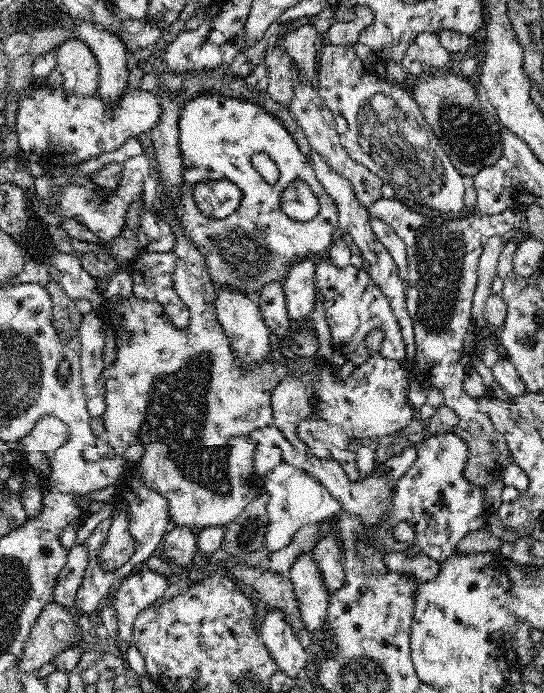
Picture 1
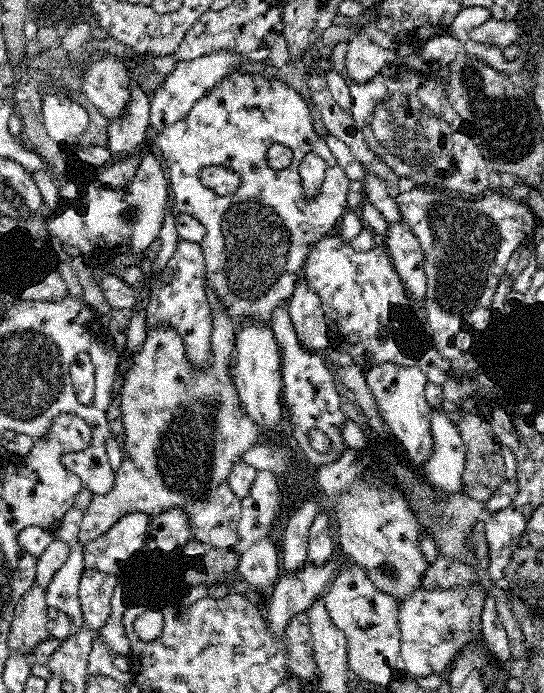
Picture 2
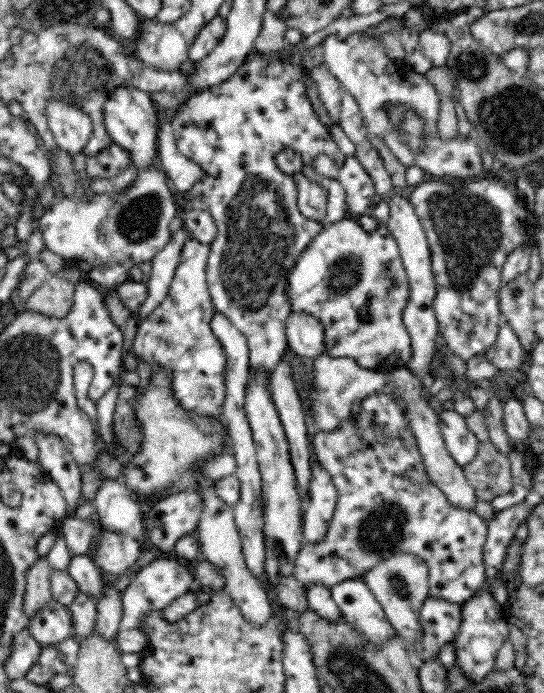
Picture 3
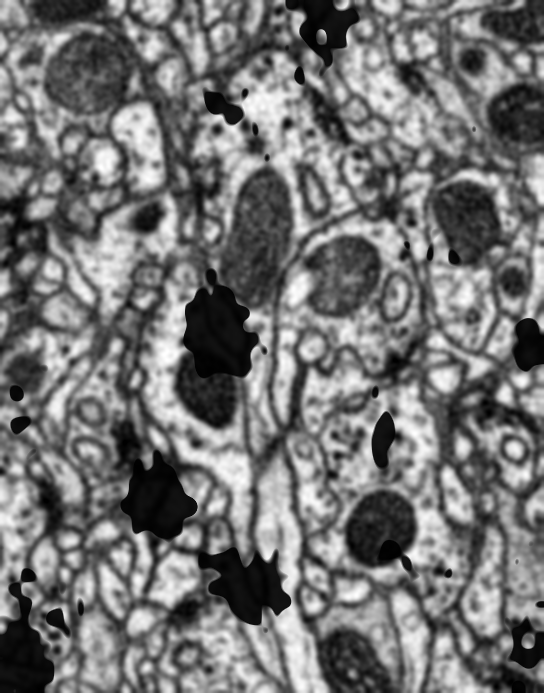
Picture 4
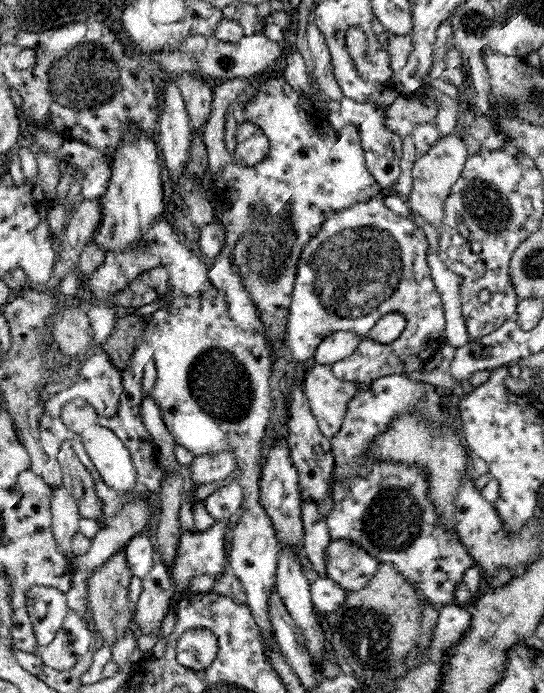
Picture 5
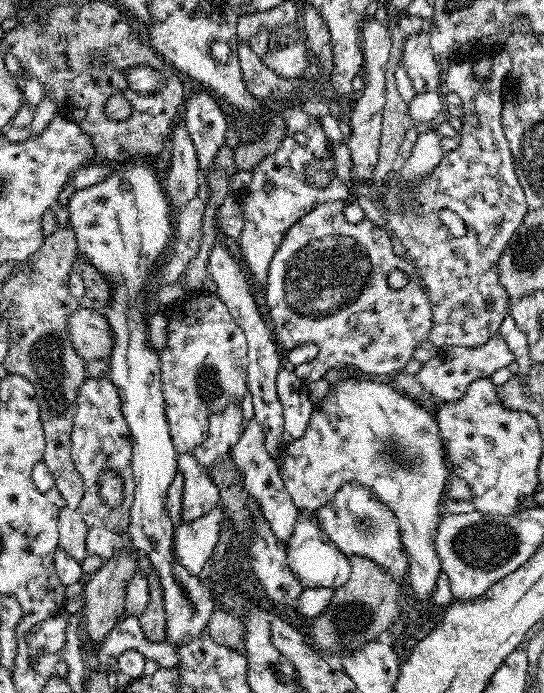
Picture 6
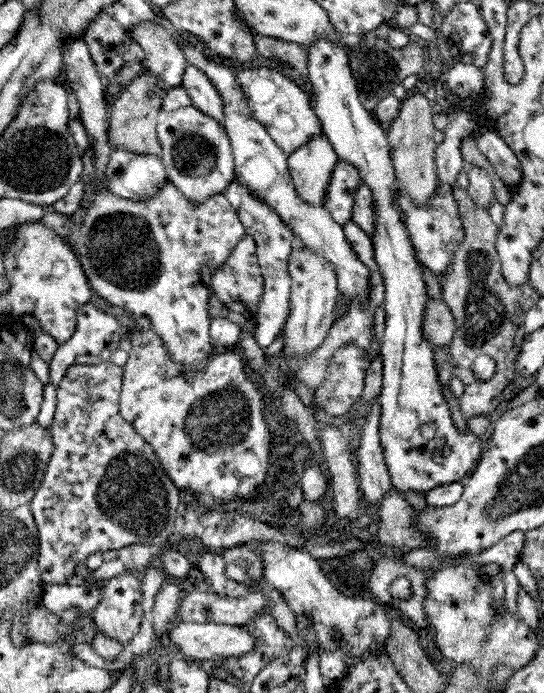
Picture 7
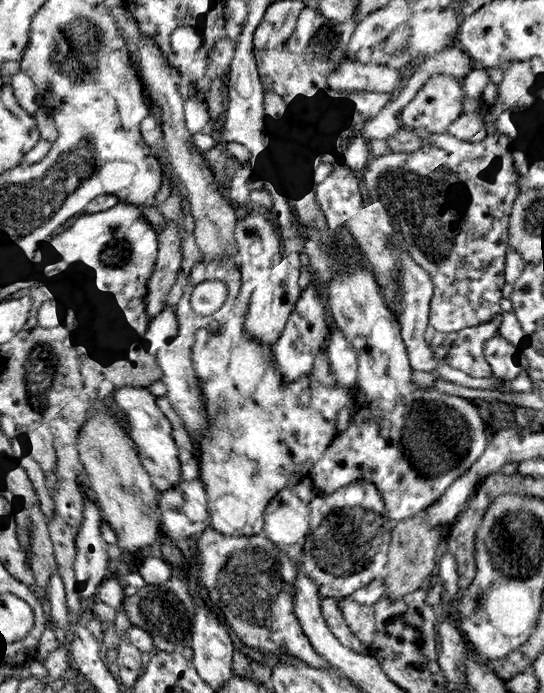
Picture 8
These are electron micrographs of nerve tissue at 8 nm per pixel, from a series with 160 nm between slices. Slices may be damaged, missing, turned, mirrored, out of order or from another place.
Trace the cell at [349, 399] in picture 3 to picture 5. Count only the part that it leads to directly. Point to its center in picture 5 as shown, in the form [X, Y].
[329, 398]

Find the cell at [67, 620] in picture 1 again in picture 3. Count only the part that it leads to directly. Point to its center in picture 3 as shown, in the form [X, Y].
[39, 595]

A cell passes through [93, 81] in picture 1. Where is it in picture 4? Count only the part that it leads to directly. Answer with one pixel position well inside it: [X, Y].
[136, 128]

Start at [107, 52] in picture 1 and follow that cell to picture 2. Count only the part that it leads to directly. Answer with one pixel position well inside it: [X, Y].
[126, 134]

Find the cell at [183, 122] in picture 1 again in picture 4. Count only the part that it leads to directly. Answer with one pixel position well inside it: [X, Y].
[247, 152]

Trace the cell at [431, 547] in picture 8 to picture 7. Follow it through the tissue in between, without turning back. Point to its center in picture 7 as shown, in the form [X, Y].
[133, 121]

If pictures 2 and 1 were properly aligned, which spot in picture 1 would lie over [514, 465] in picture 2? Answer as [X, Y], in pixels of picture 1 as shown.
[529, 459]

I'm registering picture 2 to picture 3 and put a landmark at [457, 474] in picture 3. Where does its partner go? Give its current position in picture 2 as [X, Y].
[457, 474]

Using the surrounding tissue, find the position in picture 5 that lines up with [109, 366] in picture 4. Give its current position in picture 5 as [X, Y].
[100, 373]

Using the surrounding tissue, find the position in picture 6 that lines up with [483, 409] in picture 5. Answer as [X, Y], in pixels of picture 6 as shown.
[464, 425]

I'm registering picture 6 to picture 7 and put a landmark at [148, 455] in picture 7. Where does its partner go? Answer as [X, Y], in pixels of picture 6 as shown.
[399, 246]

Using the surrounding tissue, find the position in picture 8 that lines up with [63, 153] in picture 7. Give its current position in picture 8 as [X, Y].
[486, 548]

